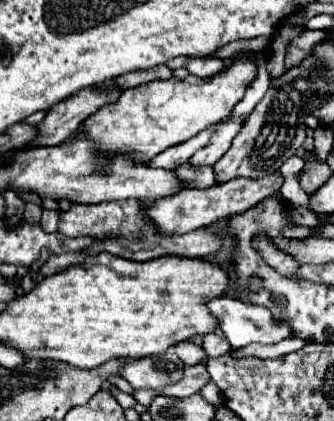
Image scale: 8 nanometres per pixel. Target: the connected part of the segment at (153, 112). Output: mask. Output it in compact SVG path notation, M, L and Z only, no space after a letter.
M237 57L225 71L201 79L187 75L185 79L165 79L127 89L115 103L101 107L85 119L85 131L105 151L121 151L135 159L135 163L149 161L159 151L191 139L199 131L227 119L233 107L243 99L245 89L257 77L257 57Z

